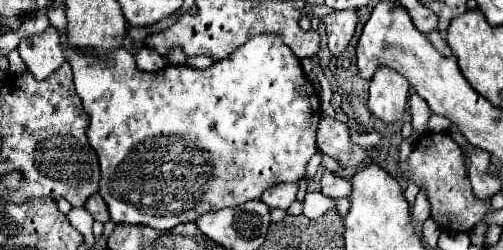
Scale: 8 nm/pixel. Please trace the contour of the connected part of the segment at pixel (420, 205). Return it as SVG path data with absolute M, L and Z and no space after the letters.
M425 189L419 191L415 203L413 203L413 209L411 209L411 215L417 223L423 223L425 219L429 219L429 201L427 201L427 195L425 195Z

